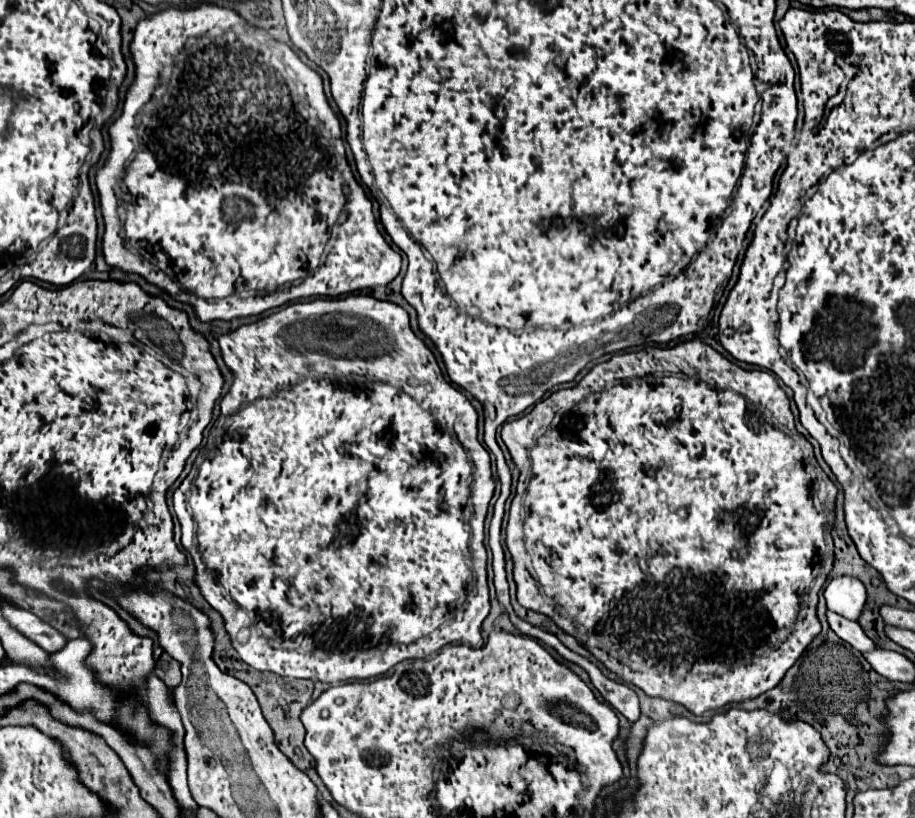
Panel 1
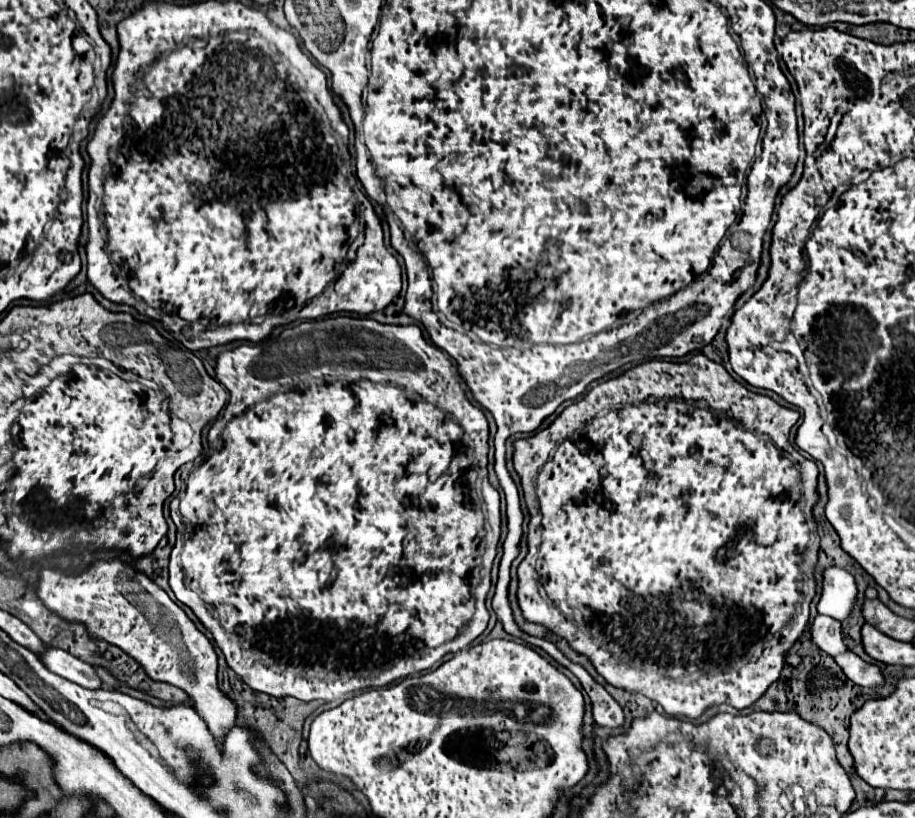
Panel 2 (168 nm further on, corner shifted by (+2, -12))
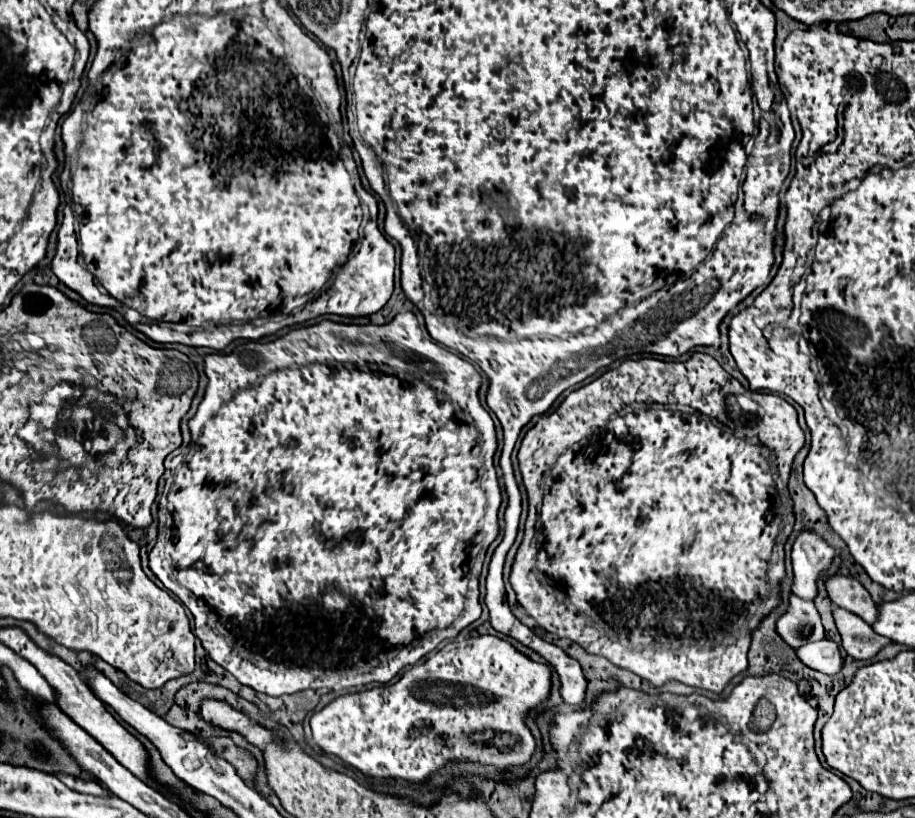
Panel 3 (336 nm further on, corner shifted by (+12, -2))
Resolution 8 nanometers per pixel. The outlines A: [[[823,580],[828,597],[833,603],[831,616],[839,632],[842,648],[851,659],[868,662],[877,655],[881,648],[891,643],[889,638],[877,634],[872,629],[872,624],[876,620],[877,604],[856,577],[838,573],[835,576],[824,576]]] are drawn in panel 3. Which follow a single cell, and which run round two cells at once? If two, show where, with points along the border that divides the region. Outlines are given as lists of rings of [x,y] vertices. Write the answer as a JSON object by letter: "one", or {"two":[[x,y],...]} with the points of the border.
{"A":{"two":[[833,605],[844,607],[859,615],[871,625]]}}

